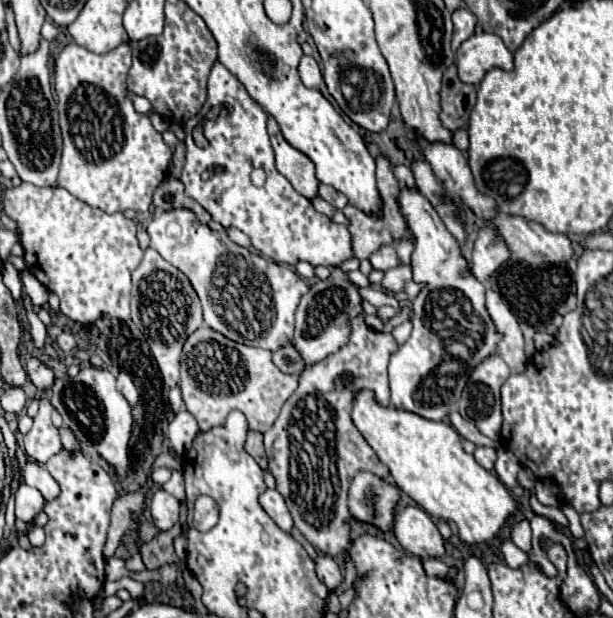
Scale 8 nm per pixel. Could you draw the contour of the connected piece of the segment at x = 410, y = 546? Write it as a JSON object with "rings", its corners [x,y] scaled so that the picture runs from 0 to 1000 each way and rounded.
{"rings":[[[661,820],[641,850],[641,862],[654,885],[677,901],[723,901],[726,898],[726,875],[703,843],[700,830],[687,820]]]}

